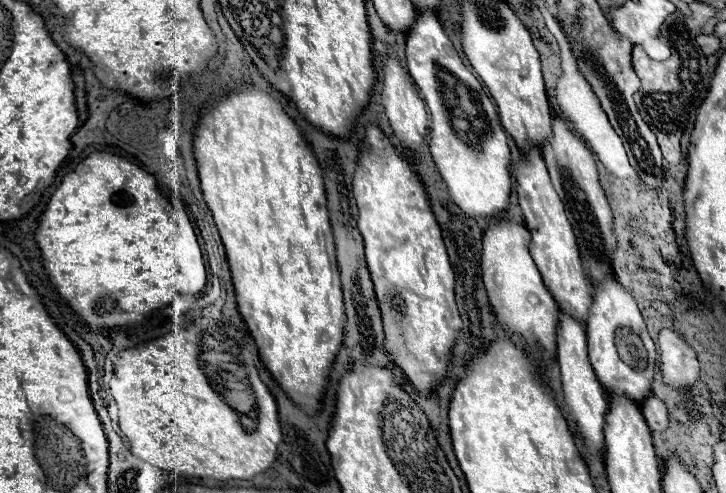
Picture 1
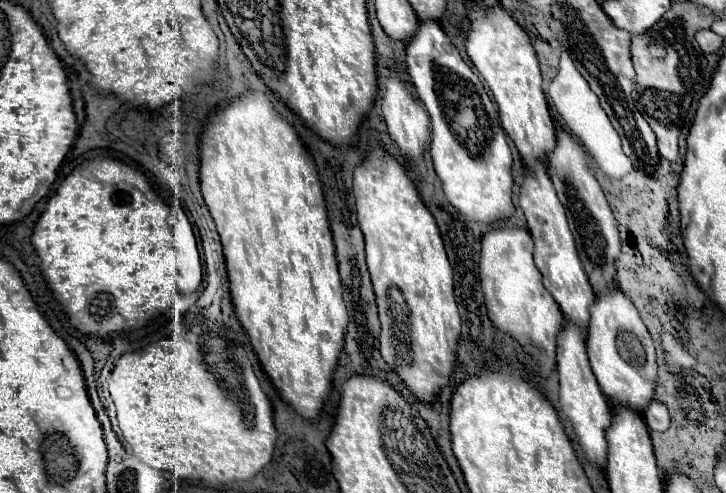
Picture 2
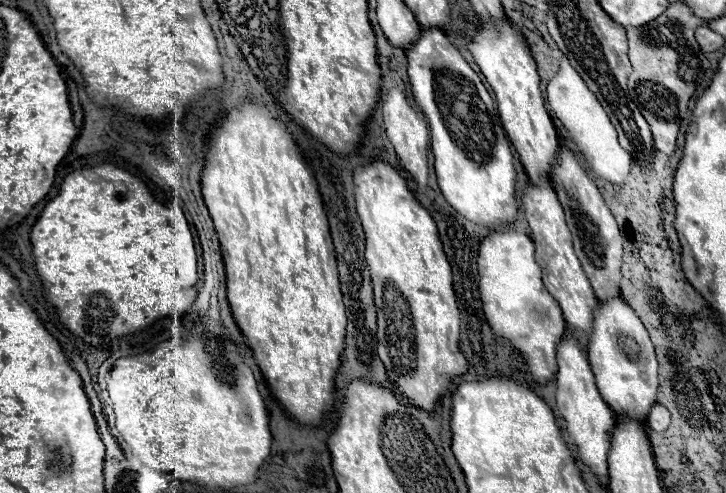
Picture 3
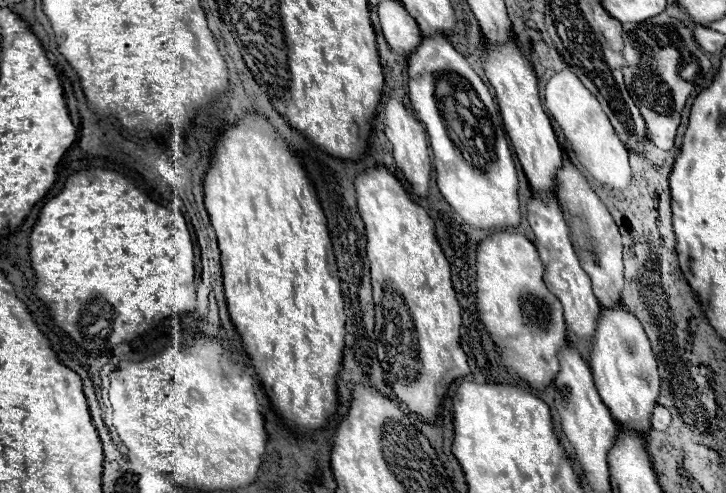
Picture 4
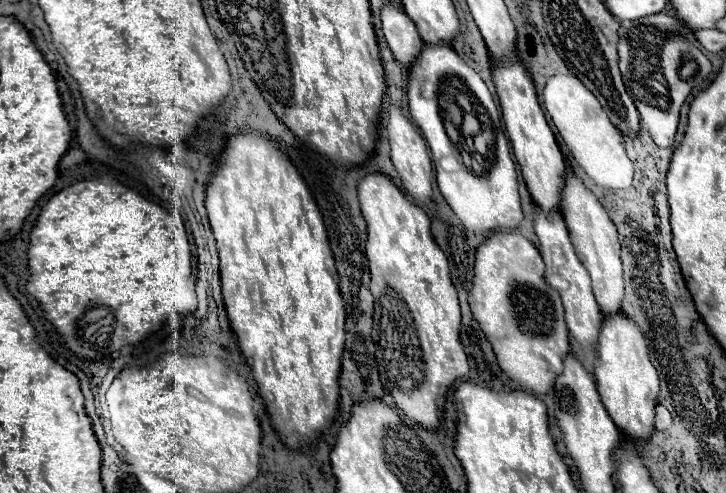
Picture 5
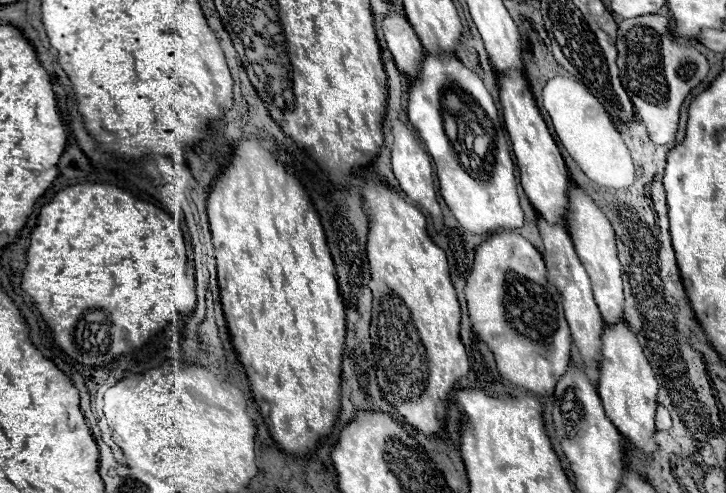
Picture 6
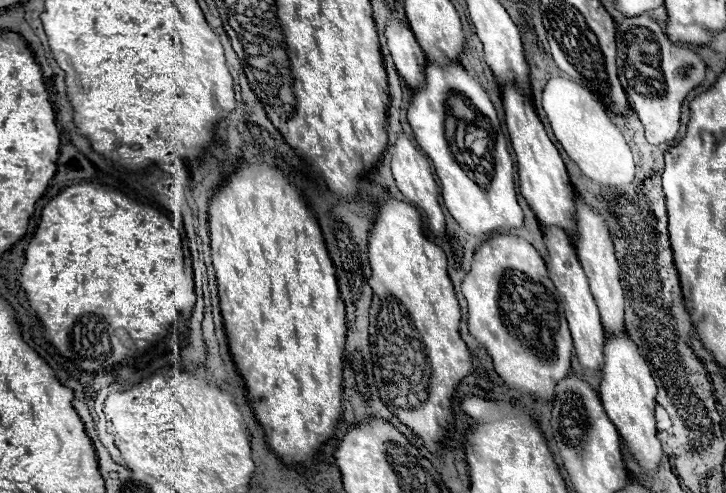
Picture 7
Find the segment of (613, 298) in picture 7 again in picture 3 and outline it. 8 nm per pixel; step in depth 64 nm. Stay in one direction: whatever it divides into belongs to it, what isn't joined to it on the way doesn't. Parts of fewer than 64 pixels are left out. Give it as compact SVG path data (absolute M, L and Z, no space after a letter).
M562 144L560 146L560 164L552 170L552 186L558 194L558 200L566 212L568 228L572 230L574 250L582 262L582 268L586 276L592 282L592 288L596 292L596 298L600 302L620 296L620 280L622 280L622 242L618 224L604 204L596 184L588 178L588 174L582 170L576 154Z

